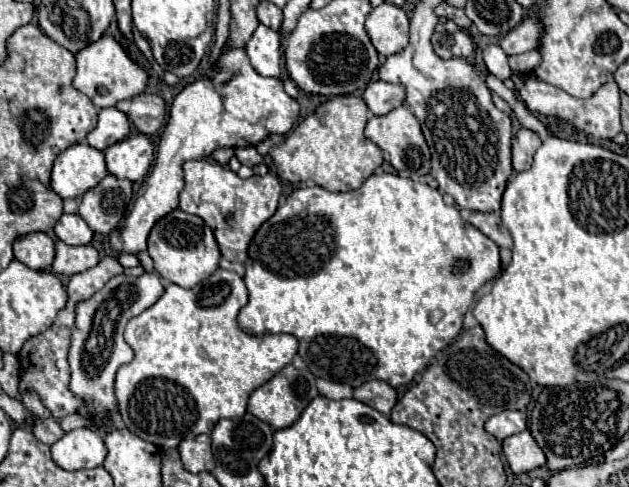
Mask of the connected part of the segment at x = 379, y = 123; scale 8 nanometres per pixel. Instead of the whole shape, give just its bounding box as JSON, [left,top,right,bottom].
[366,104,430,178]

